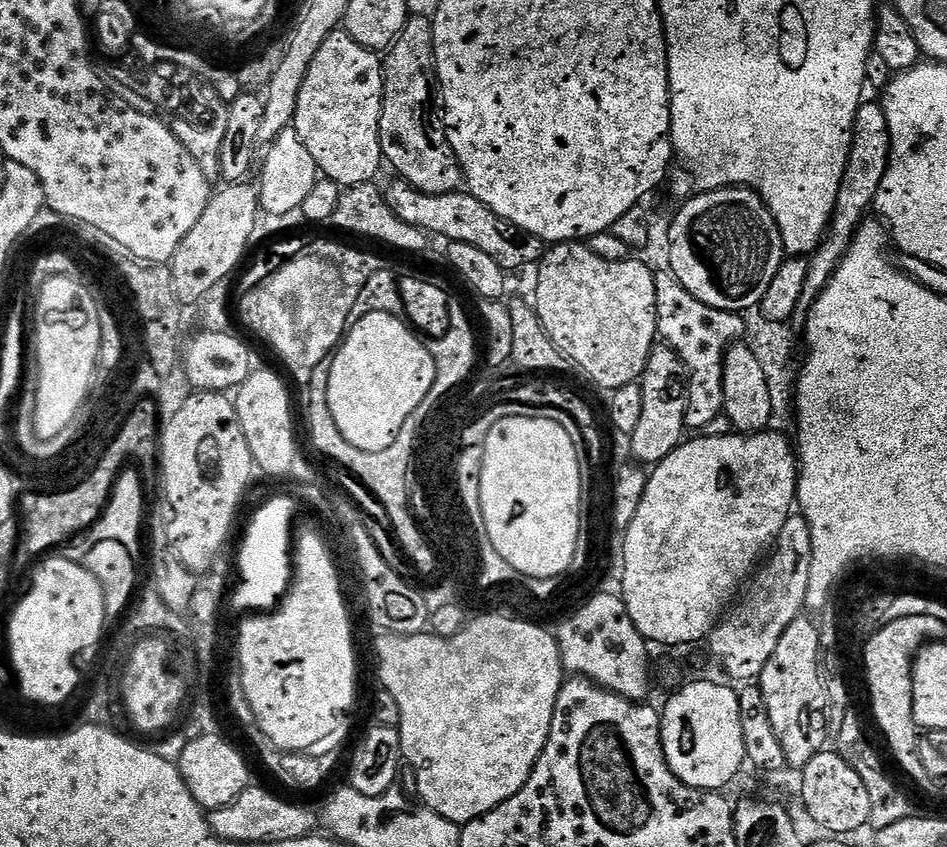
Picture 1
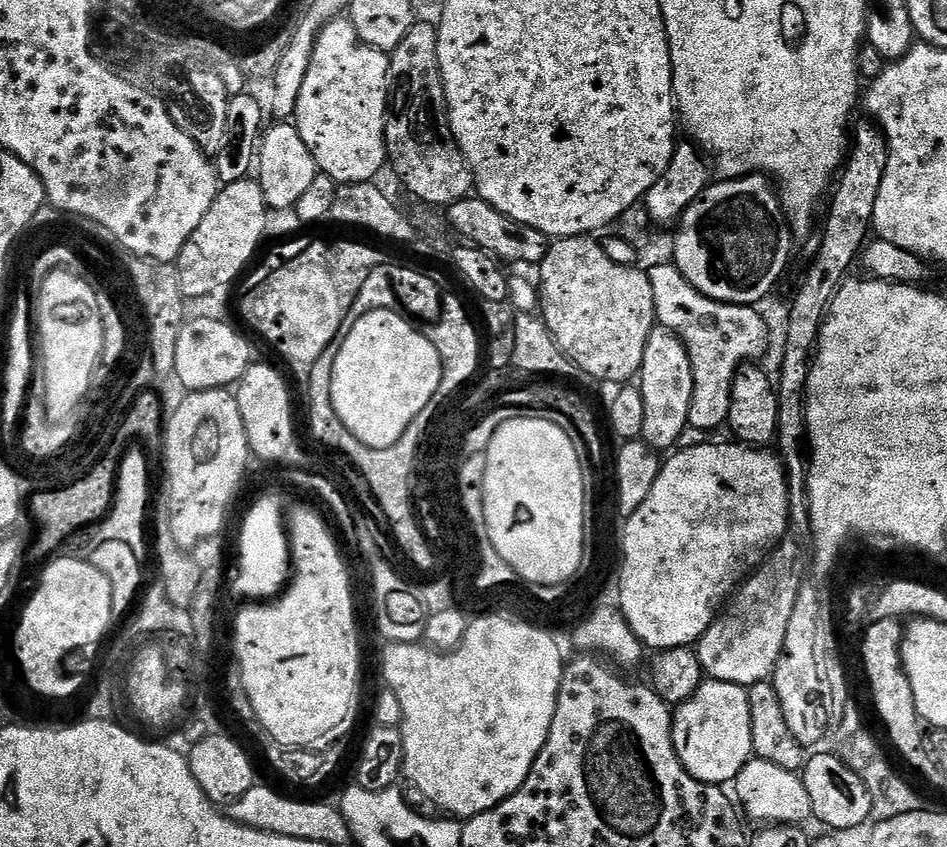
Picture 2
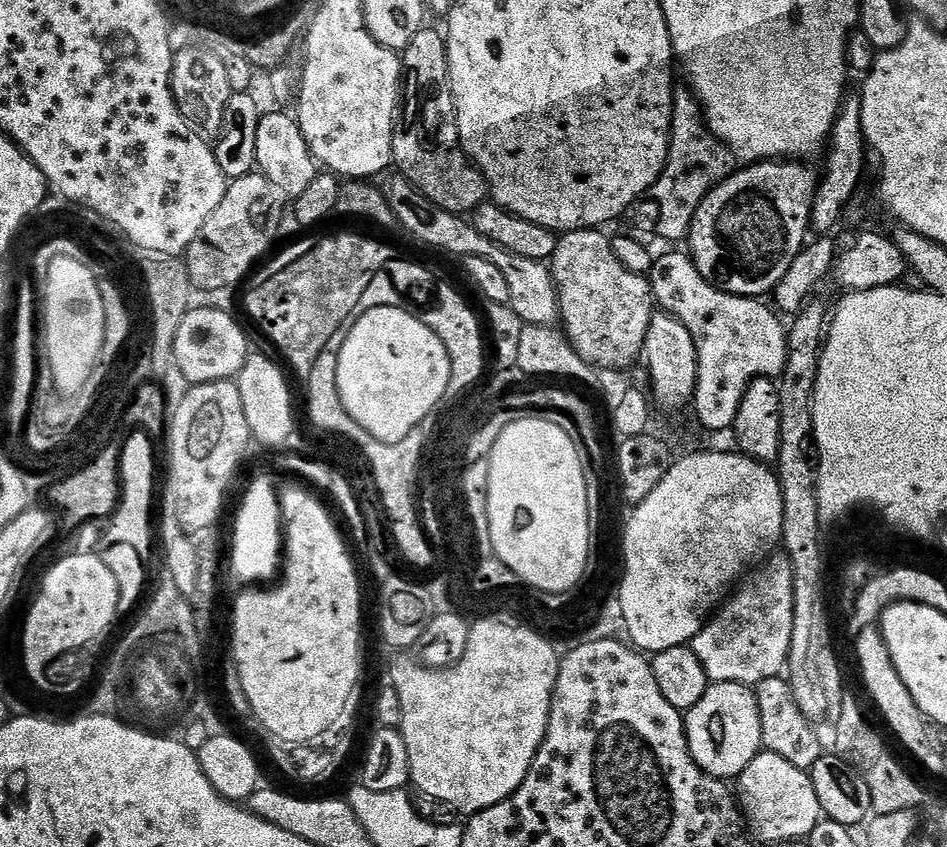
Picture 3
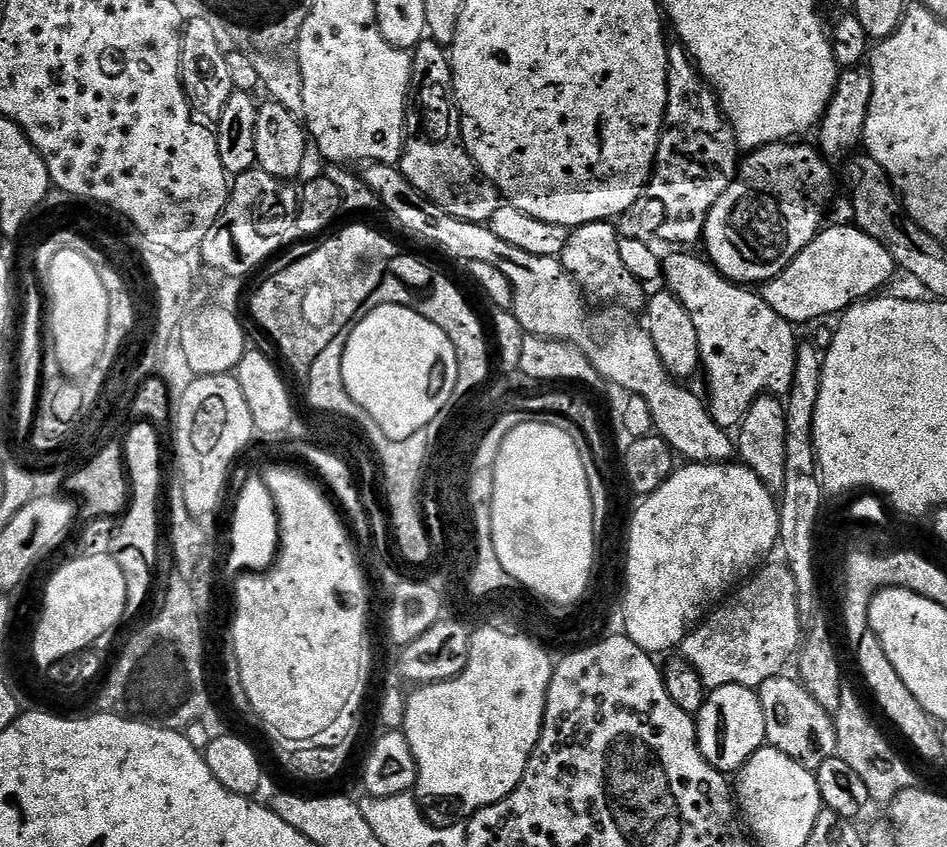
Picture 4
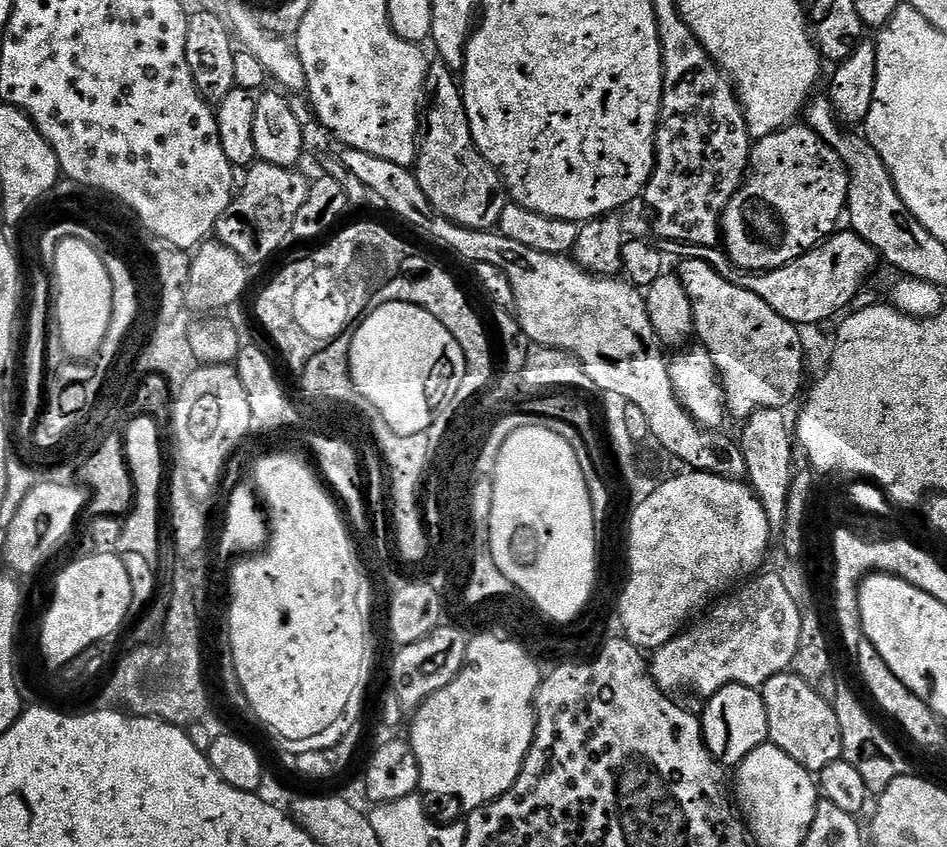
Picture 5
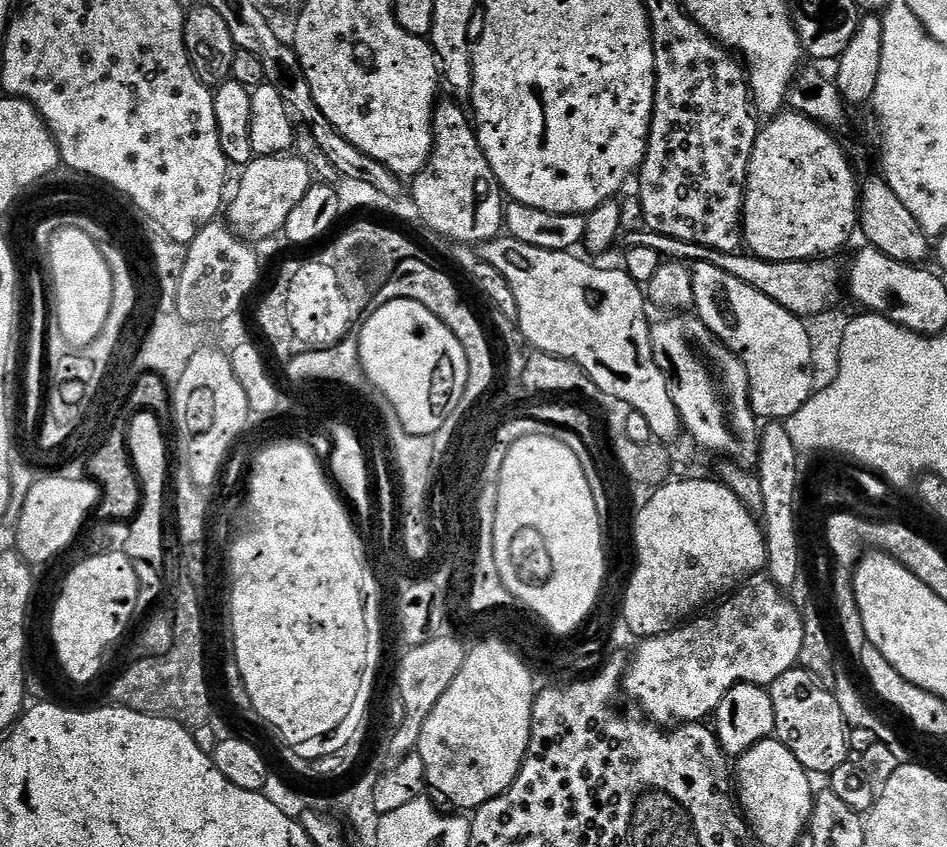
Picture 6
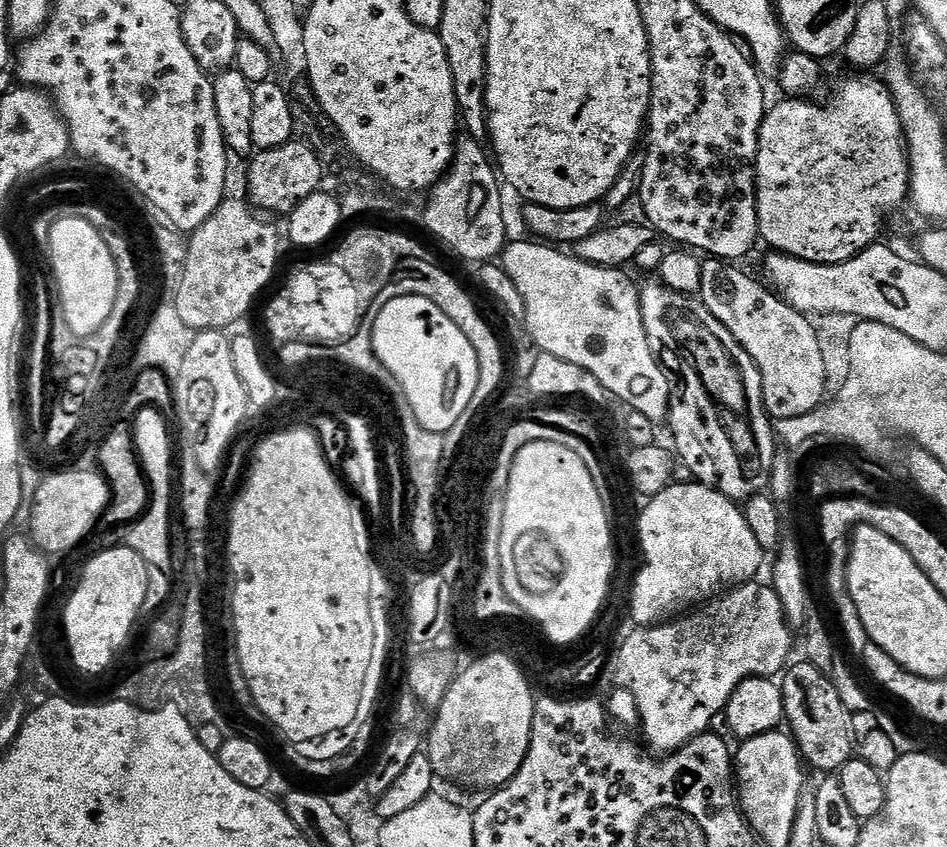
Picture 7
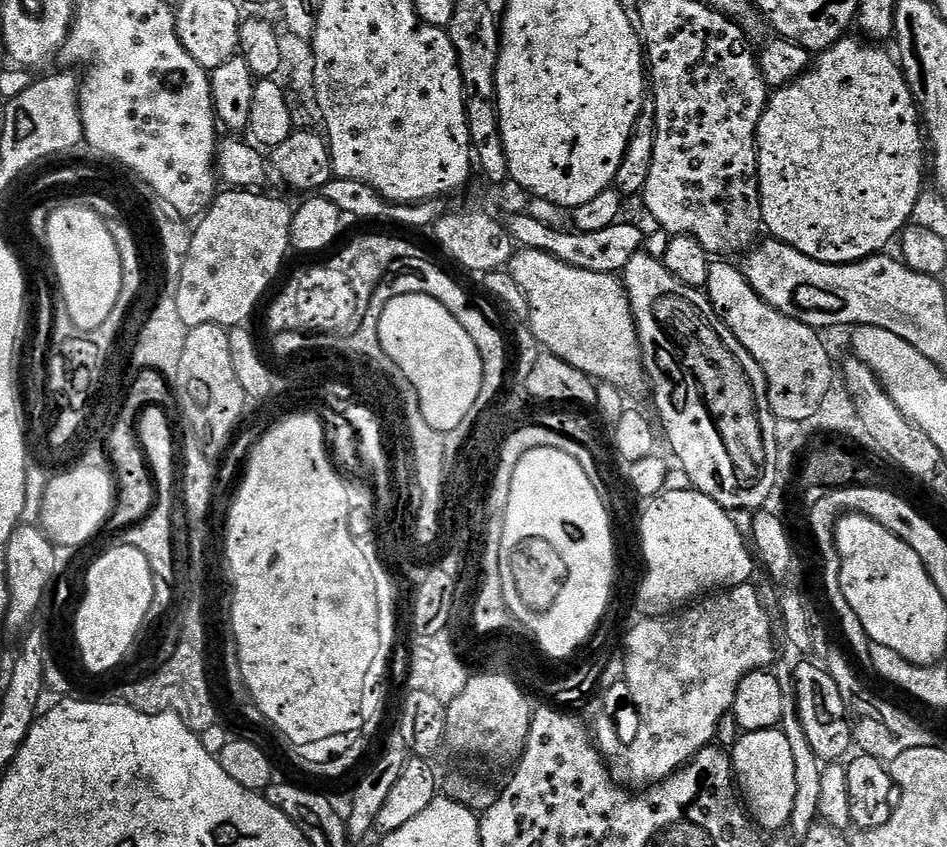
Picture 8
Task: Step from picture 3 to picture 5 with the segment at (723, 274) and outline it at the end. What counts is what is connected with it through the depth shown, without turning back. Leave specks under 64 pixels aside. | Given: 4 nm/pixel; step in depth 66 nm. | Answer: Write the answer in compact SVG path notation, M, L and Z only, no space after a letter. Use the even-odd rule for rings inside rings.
M796 127L781 128L753 143L744 185L724 208L723 251L747 272L786 266L841 227L847 209L848 171L814 130Z

